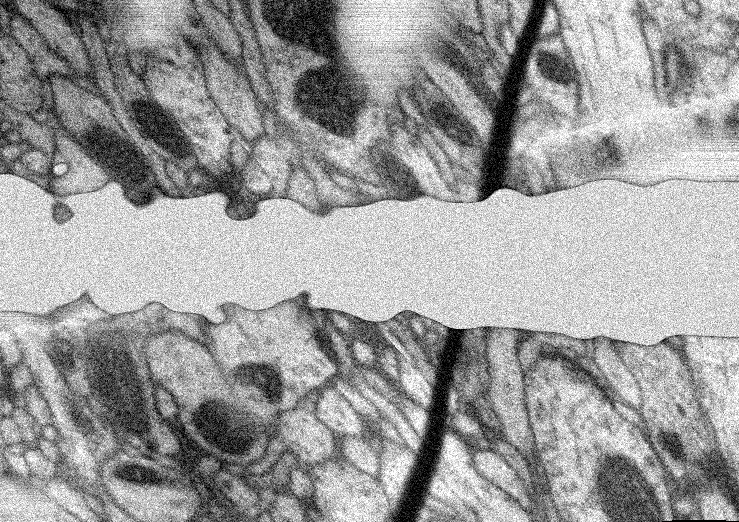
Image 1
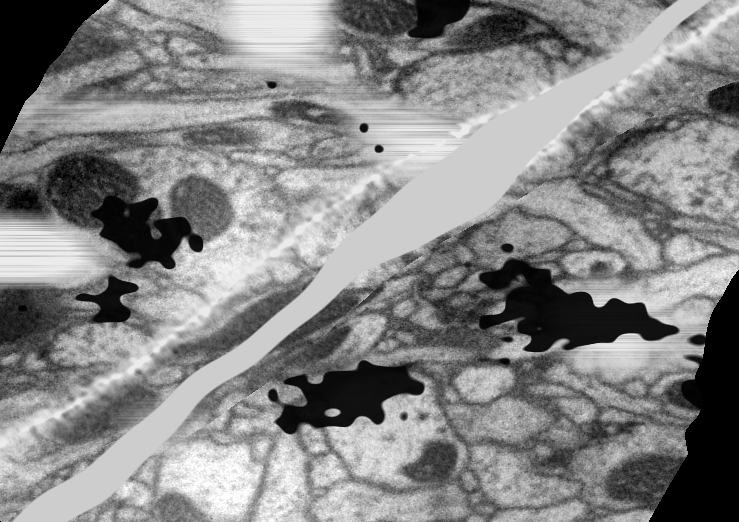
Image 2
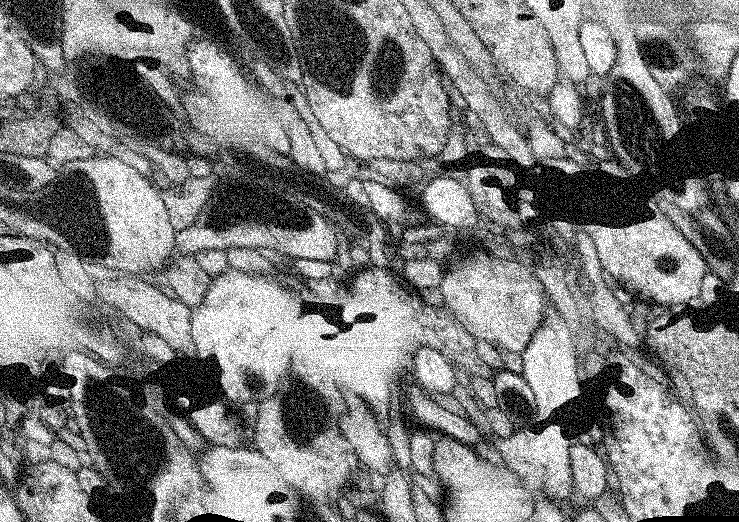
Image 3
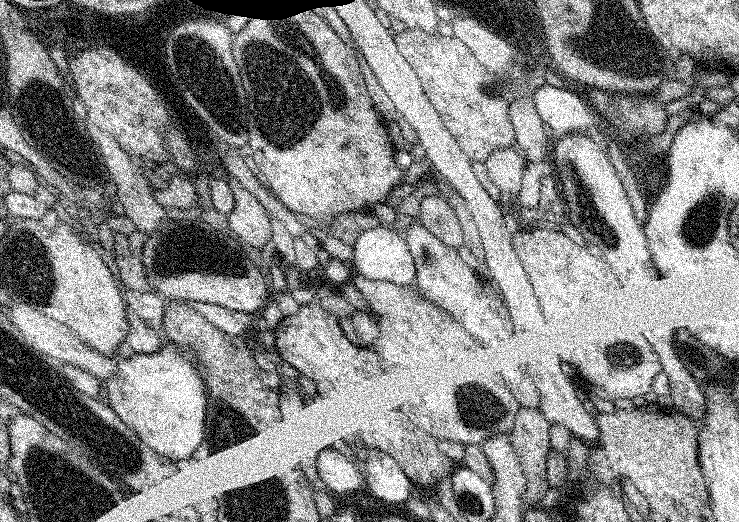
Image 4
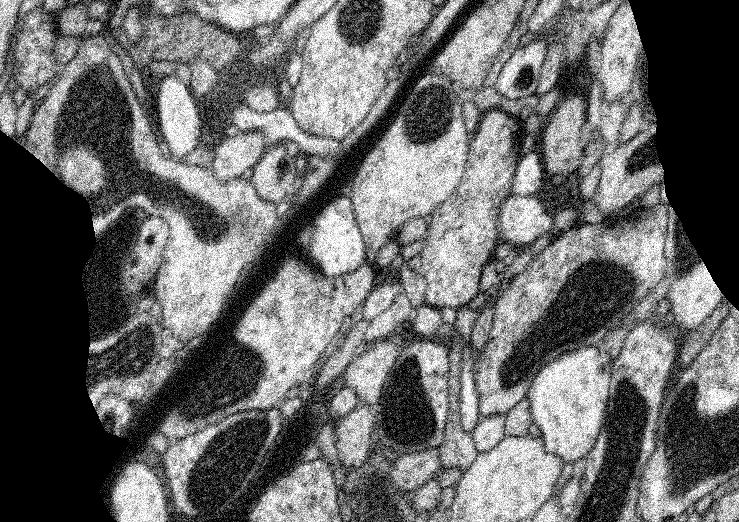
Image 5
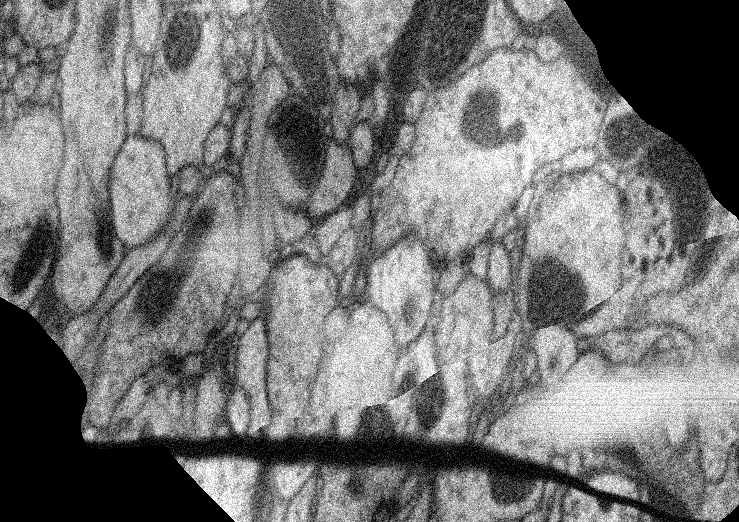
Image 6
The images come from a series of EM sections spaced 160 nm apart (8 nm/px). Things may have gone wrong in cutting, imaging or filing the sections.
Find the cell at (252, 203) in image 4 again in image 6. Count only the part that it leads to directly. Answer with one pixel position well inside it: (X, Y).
(337, 187)

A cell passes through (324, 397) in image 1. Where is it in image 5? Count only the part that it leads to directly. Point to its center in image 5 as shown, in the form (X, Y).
(523, 219)

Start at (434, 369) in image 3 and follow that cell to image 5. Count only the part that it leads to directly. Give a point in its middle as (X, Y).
(527, 177)

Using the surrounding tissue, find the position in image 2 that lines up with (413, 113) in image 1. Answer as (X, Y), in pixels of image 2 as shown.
(241, 157)

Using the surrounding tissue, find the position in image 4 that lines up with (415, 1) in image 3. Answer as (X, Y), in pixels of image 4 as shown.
(357, 55)

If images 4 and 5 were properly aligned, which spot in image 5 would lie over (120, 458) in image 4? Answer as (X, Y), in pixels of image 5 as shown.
(634, 418)

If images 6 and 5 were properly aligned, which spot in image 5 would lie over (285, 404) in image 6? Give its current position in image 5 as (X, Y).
(482, 171)

